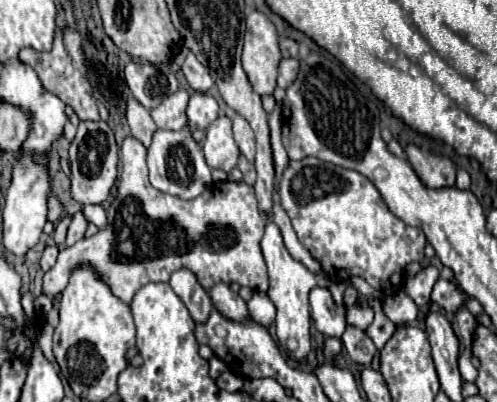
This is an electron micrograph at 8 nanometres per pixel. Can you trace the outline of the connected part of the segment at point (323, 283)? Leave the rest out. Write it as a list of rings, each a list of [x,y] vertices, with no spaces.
[[[268,221],[264,237],[260,241],[266,265],[268,265],[268,275],[270,275],[270,289],[268,289],[268,297],[272,299],[272,303],[278,309],[276,315],[276,337],[280,341],[282,347],[288,345],[290,339],[294,339],[298,343],[296,351],[292,351],[290,355],[296,359],[302,359],[308,355],[310,351],[310,305],[308,305],[308,293],[312,287],[329,287],[331,280],[326,274],[320,272],[318,274],[308,271],[308,267],[304,267],[300,261],[296,261],[288,249],[284,247],[282,235],[280,235],[280,227],[276,227],[276,223]]]

